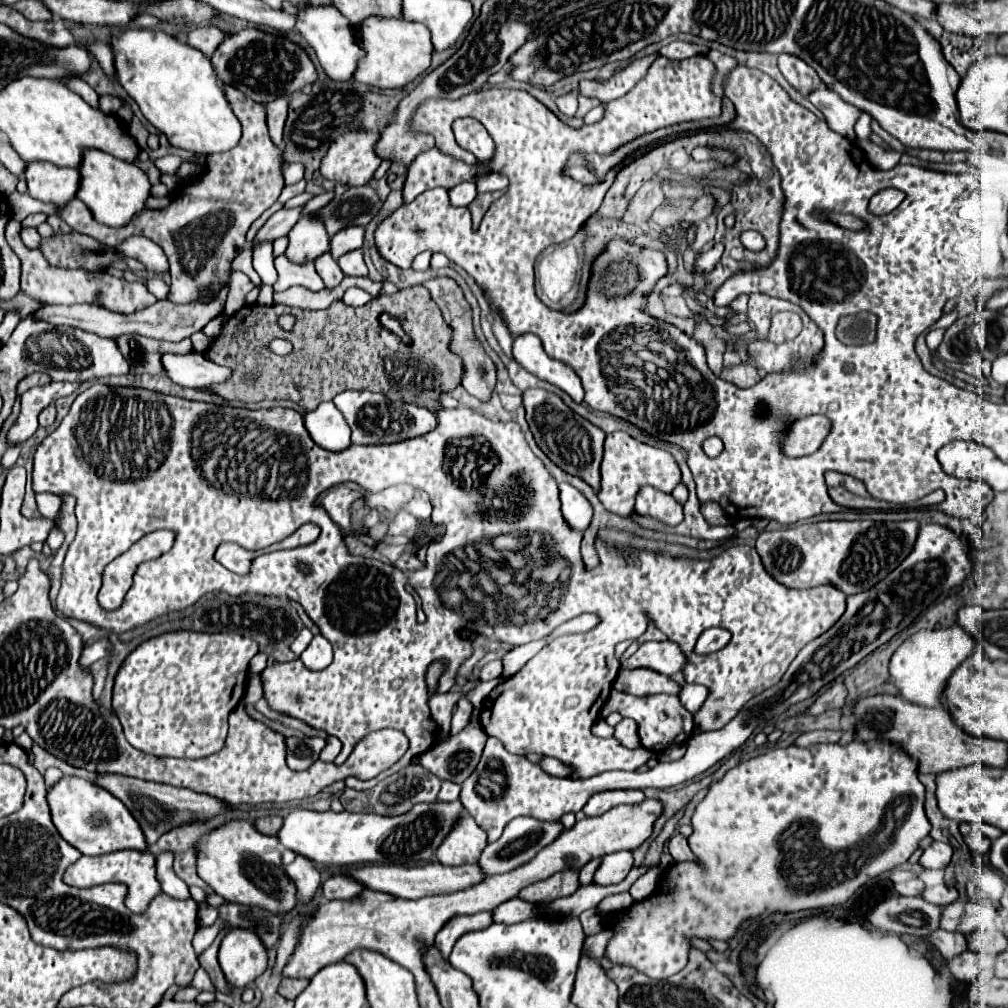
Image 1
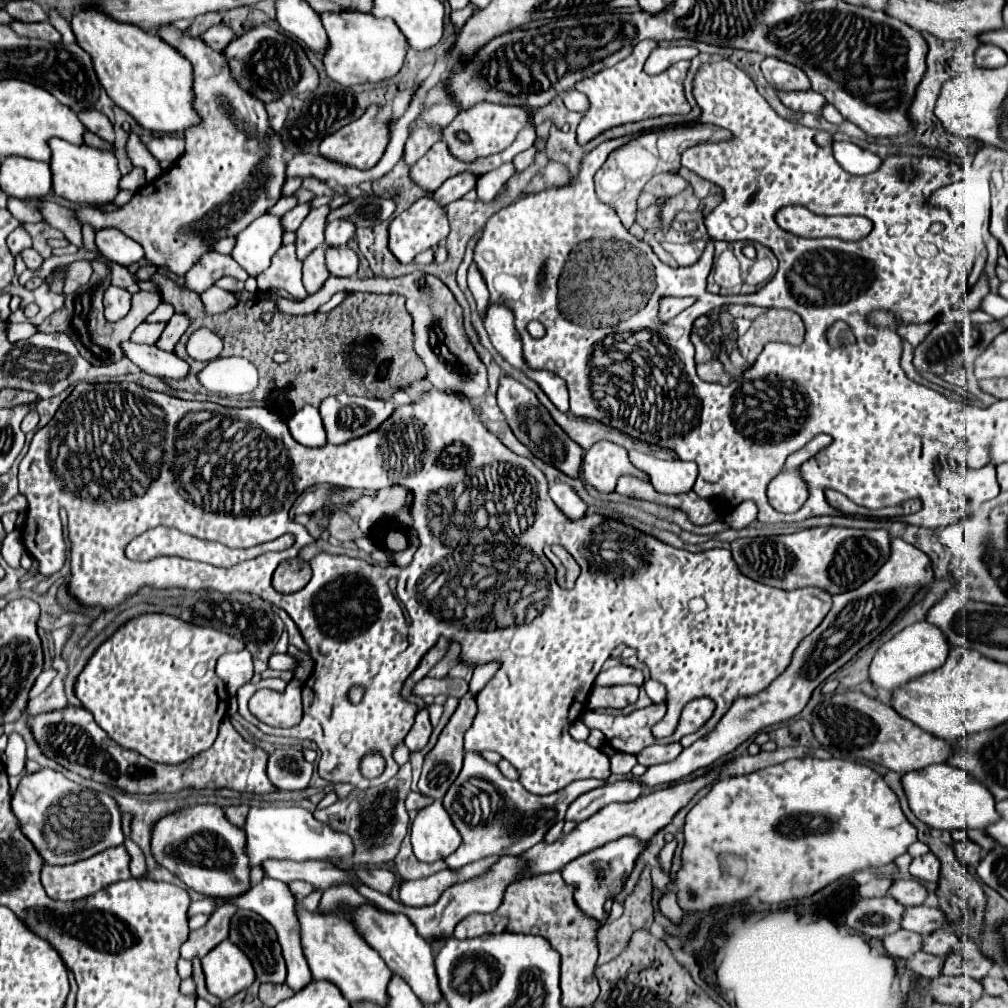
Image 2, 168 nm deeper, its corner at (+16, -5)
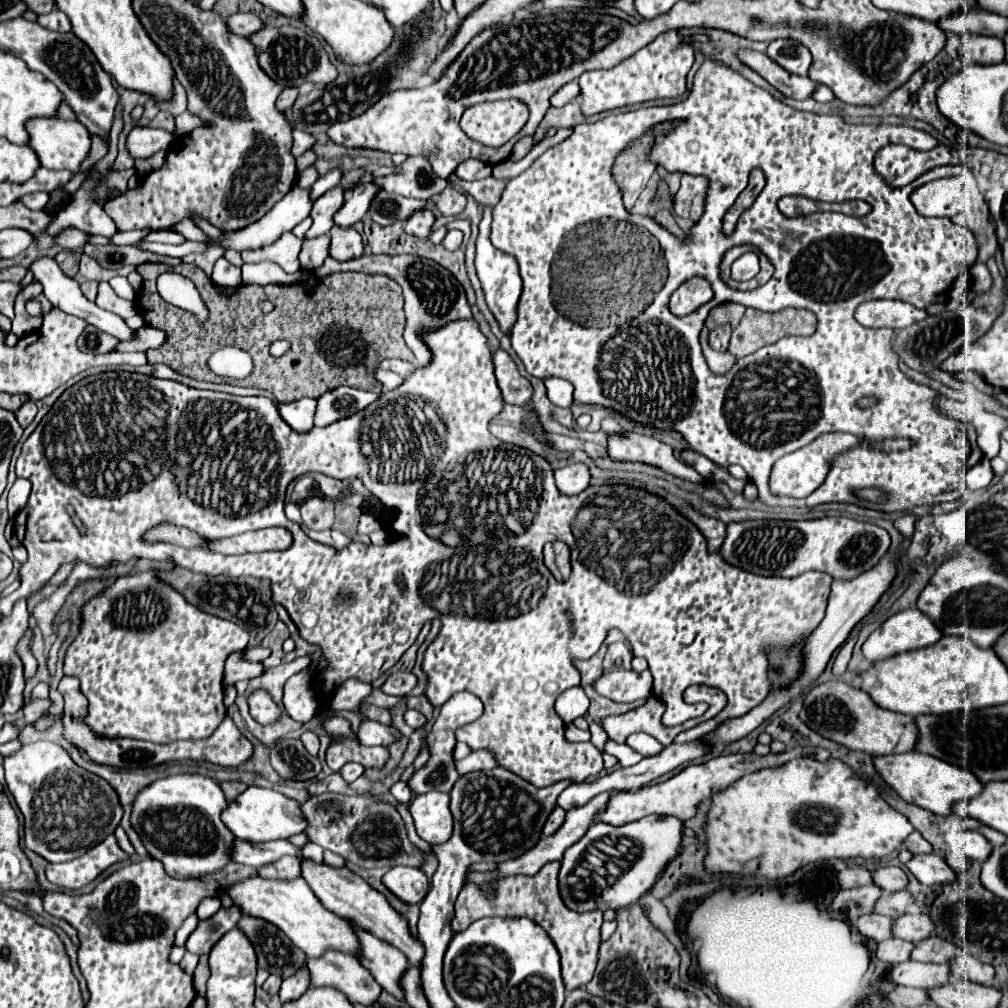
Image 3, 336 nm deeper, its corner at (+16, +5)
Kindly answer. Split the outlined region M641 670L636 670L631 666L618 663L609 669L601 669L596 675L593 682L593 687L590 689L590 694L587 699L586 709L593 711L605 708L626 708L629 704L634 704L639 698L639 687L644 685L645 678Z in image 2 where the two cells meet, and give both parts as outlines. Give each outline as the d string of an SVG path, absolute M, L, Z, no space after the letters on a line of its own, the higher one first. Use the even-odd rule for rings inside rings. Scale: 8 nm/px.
M618 663L618 665L607 670L601 669L598 675L596 675L593 685L601 687L634 685L640 687L644 685L644 677L641 670L636 670L636 668L631 666L625 666L625 664Z
M593 685L587 699L586 709L593 711L605 708L626 708L639 698L639 687L634 685L616 685L601 687Z

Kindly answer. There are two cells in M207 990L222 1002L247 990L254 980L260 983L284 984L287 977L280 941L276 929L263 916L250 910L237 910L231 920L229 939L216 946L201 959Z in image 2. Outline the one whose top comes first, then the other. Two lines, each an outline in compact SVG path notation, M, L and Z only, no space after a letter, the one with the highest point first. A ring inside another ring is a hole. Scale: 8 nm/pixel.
M237 910L237 914L231 920L229 939L248 956L254 967L256 979L260 983L284 984L286 982L287 966L276 929L263 916L250 910Z
M230 939L216 946L207 956L201 959L201 965L205 974L207 990L210 994L214 994L222 1002L228 1001L235 994L247 990L256 979L254 967L249 961L248 956L230 942Z

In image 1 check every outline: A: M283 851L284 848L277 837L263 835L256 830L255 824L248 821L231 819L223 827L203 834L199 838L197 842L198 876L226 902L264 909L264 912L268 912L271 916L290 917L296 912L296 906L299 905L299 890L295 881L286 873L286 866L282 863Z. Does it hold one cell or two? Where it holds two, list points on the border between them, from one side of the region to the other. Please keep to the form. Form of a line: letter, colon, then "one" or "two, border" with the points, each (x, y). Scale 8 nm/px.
A: one

